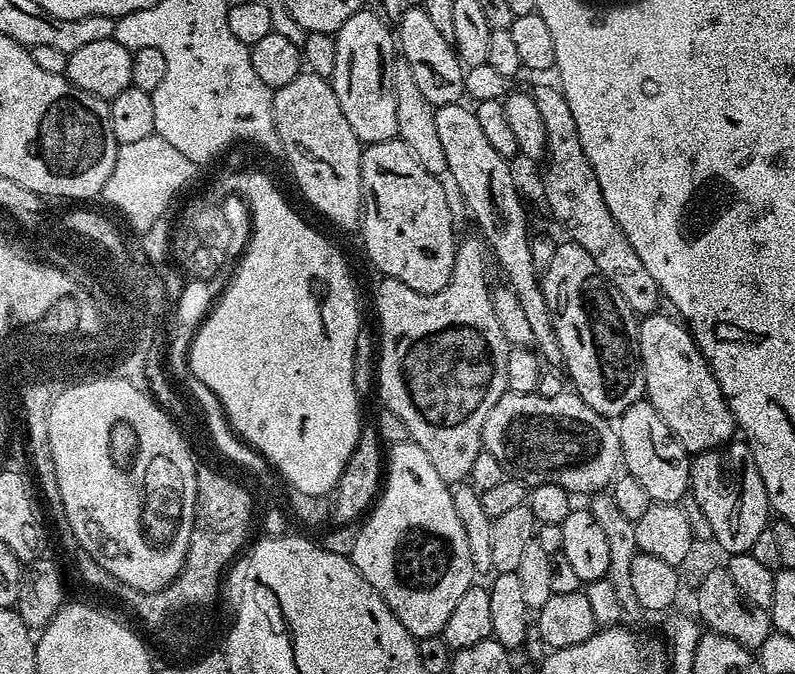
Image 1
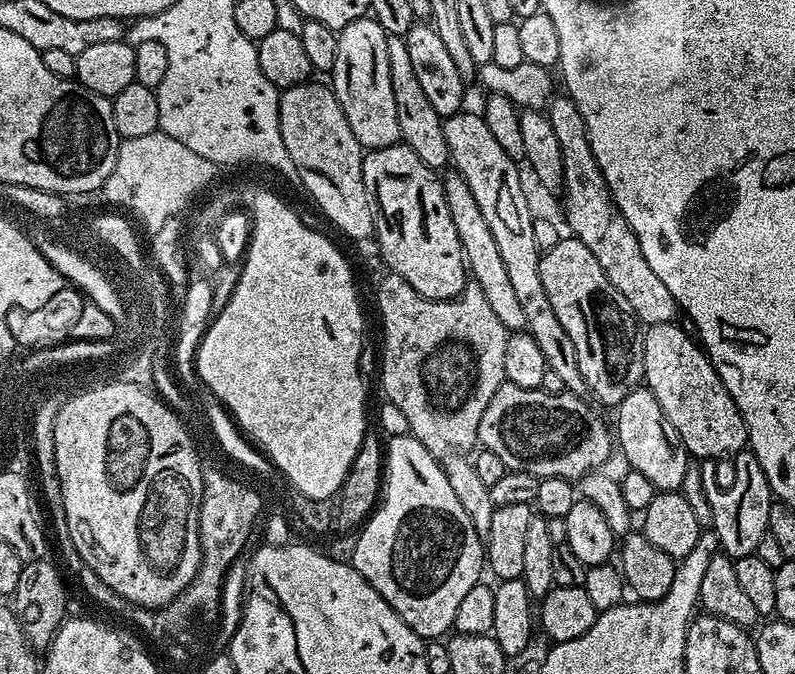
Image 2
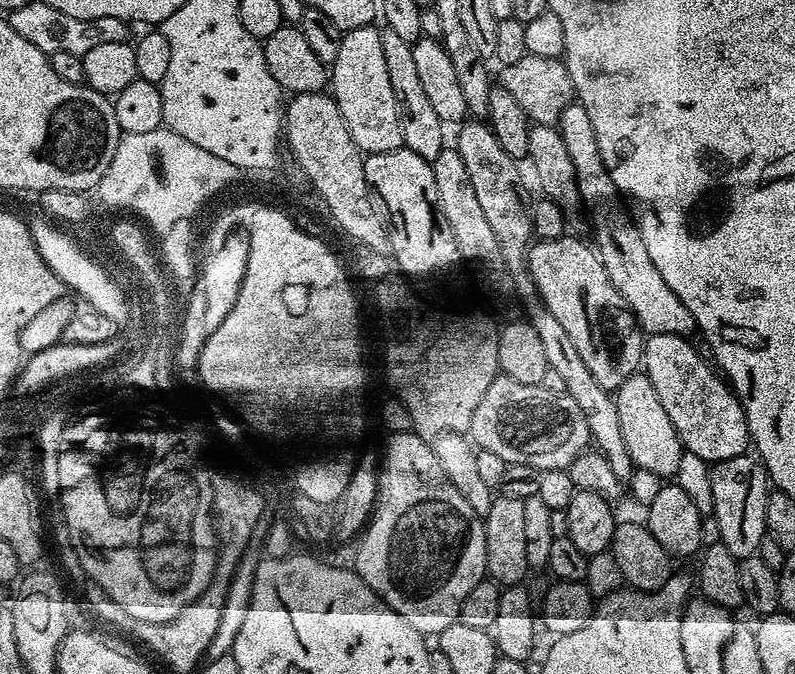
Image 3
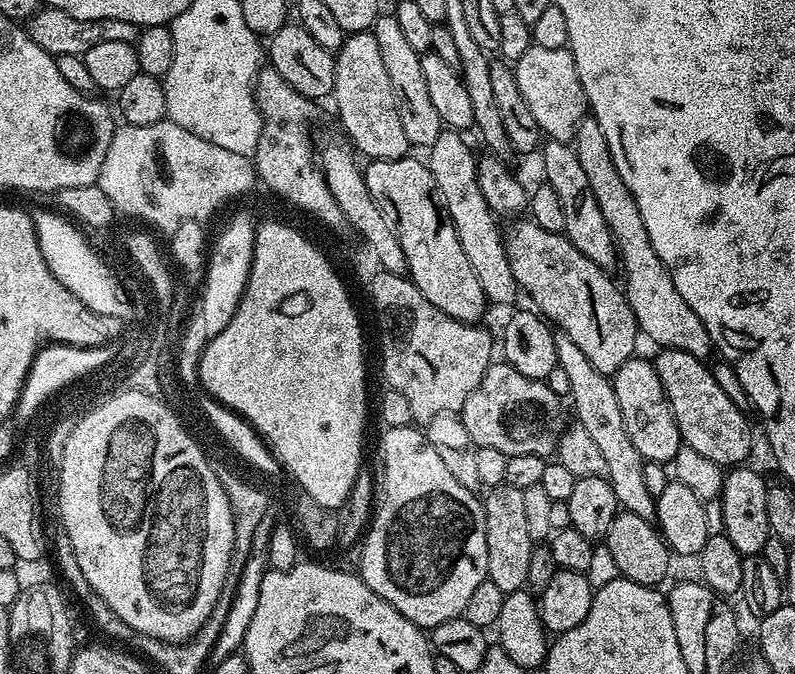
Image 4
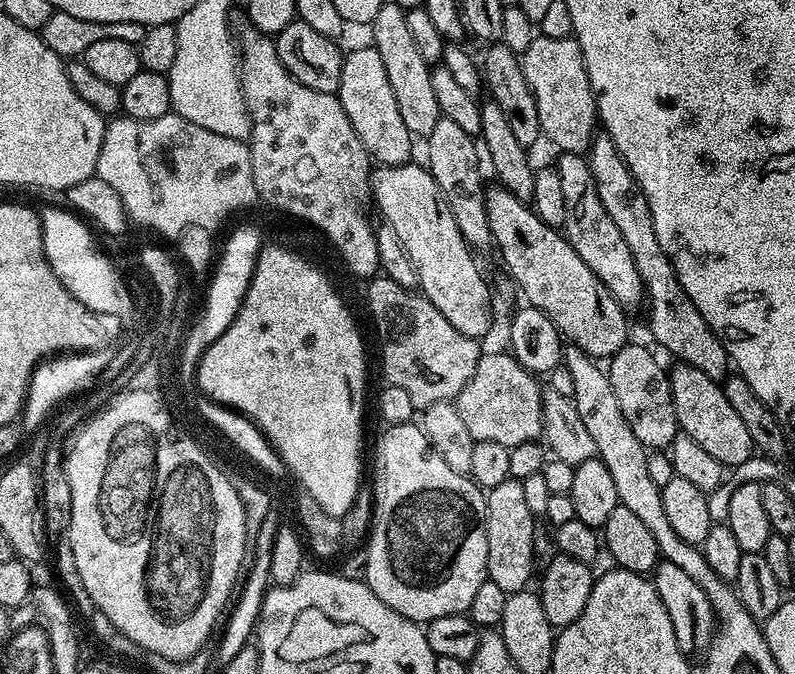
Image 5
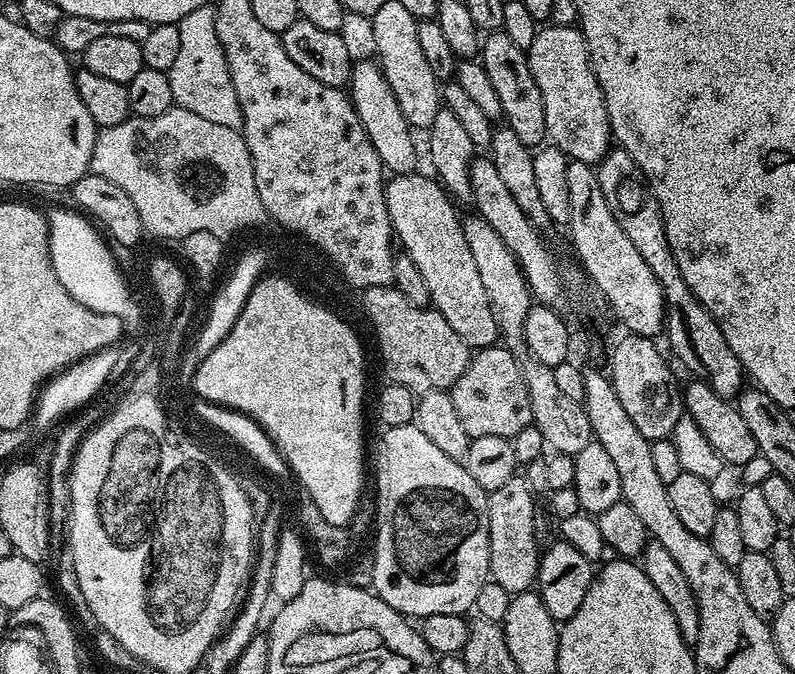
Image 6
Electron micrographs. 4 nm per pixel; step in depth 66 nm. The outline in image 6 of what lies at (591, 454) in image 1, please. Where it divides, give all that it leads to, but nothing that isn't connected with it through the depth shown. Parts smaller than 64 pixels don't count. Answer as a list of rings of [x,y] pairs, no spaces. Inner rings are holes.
[[[503,346],[479,349],[450,389],[458,422],[471,439],[483,436],[514,437],[532,423],[530,394],[520,373],[520,361]]]

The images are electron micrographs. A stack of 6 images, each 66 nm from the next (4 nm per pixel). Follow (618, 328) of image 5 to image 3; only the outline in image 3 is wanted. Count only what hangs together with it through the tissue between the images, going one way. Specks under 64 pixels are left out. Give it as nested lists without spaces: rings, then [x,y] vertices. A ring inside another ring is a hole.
[[[571,234],[553,240],[537,239],[528,250],[528,273],[534,278],[534,286],[546,310],[550,310],[550,314],[554,314],[554,318],[558,318],[559,324],[566,329],[566,334],[570,334],[582,362],[586,362],[590,374],[594,374],[598,386],[615,390],[622,386],[622,382],[626,382],[626,378],[630,378],[630,374],[637,372],[644,359],[645,337],[630,306],[626,306],[622,294],[614,290],[614,282],[610,282],[595,247],[588,245],[587,248]]]

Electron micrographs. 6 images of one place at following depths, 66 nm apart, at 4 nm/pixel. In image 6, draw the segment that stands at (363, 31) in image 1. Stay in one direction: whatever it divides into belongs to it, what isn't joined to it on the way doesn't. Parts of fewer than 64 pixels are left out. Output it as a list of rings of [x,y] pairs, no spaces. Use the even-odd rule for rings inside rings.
[[[357,59],[352,65],[352,78],[350,81],[350,95],[352,105],[374,146],[378,150],[378,158],[384,163],[385,169],[392,176],[405,176],[417,171],[416,165],[416,140],[413,129],[406,122],[402,114],[402,106],[398,106],[398,98],[394,98],[394,90],[384,77],[384,71],[380,69],[375,59]]]

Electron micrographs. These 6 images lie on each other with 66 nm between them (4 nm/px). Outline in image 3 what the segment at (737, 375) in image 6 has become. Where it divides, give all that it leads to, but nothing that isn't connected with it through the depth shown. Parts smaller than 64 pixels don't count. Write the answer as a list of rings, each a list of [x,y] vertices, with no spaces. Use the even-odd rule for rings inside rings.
[[[578,102],[568,104],[566,110],[562,110],[558,127],[562,142],[566,142],[566,151],[574,162],[580,203],[592,215],[592,228],[596,231],[596,254],[610,282],[614,282],[614,290],[622,294],[626,306],[630,306],[645,333],[691,337],[697,331],[694,314],[690,314],[682,298],[678,298],[678,294],[674,294],[674,290],[666,286],[662,274],[658,274],[658,266],[654,266],[654,261],[646,250],[646,242],[642,242],[642,234],[635,219],[625,209],[625,213],[620,209],[622,197],[614,186],[614,178],[610,178],[610,170],[606,170],[606,162],[602,162],[602,154],[598,150],[594,126],[590,123],[590,114],[586,114],[586,106]]]

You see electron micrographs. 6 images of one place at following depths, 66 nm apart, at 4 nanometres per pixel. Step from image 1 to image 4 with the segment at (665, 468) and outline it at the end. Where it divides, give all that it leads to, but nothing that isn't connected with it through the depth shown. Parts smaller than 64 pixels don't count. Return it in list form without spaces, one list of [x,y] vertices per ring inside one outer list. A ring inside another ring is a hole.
[[[651,359],[627,360],[618,366],[616,372],[611,373],[610,379],[618,406],[622,409],[622,422],[626,422],[626,434],[630,434],[630,442],[634,442],[634,447],[638,449],[638,454],[642,454],[644,461],[653,460],[667,465],[678,454],[682,441],[655,363]]]

